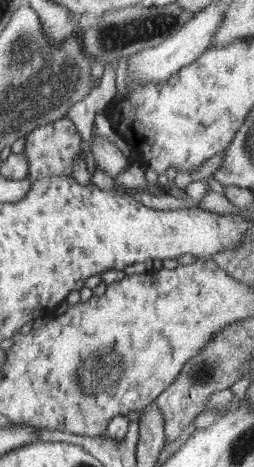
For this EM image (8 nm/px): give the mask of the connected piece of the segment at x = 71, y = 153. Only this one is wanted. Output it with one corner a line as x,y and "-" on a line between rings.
68,116
34,128
25,136
25,139
26,143
22,153
27,159
27,178
29,180
52,177
54,175
73,175
75,159
81,153
83,137
75,123

